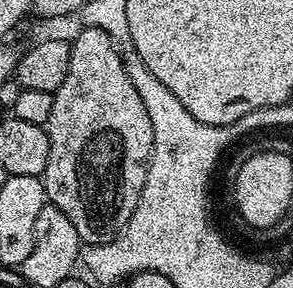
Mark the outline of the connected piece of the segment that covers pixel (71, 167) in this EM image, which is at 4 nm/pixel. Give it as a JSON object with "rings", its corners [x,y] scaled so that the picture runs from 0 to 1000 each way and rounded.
{"rings":[[[283,90],[273,108],[242,146],[235,250],[222,278],[208,278],[208,306],[184,319],[181,392],[157,431],[167,569],[154,569],[140,615],[164,705],[235,750],[249,792],[263,792],[273,844],[355,854],[420,802],[495,653],[502,563],[522,528],[522,427],[509,417],[509,389],[495,389],[495,361],[481,361],[481,333],[468,333],[468,306],[454,306],[440,278],[392,142],[314,90]]]}

